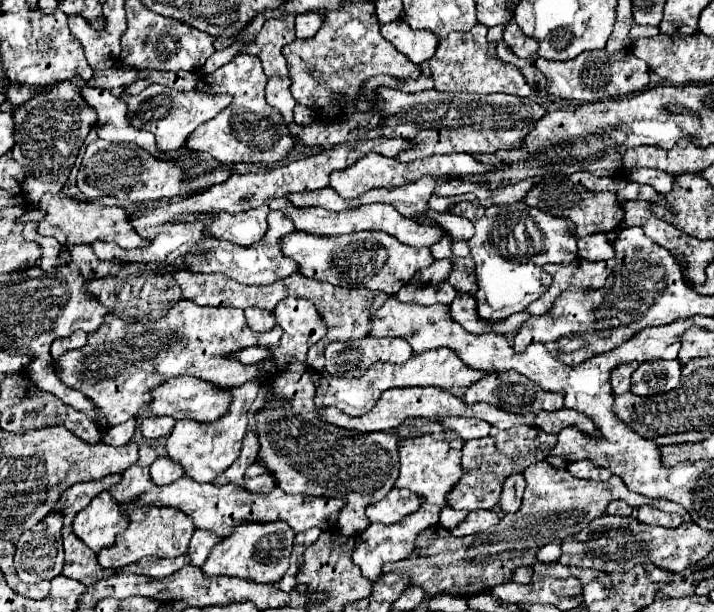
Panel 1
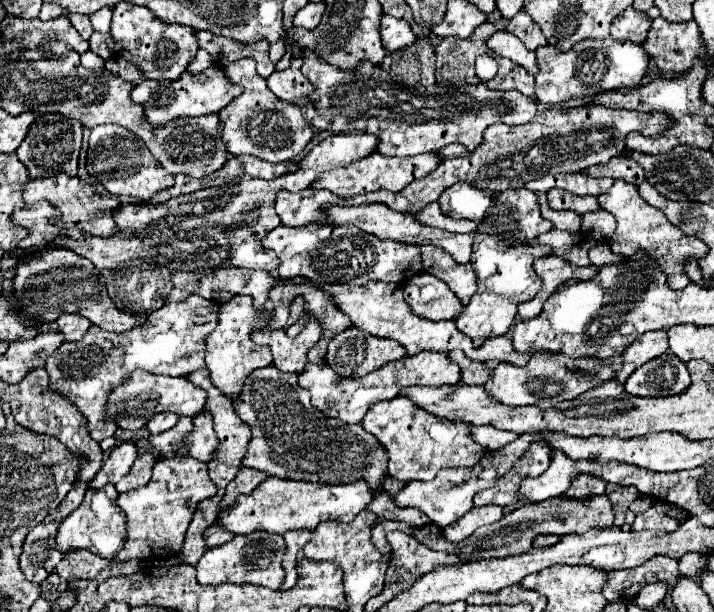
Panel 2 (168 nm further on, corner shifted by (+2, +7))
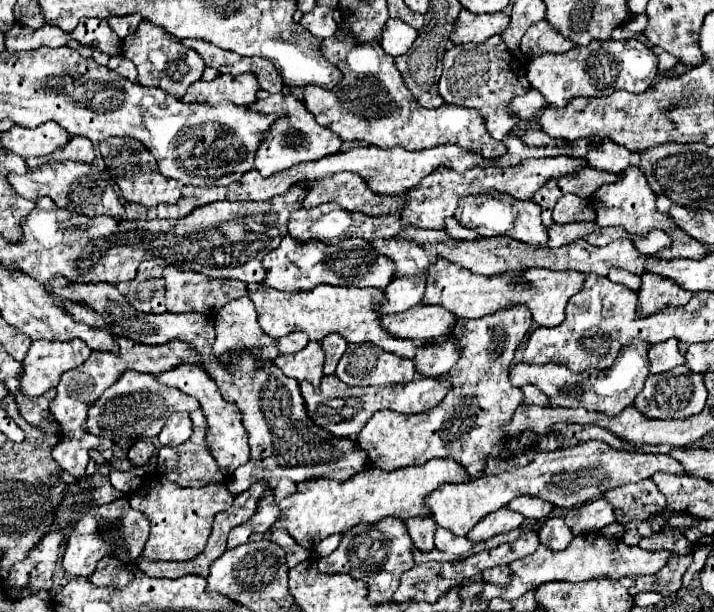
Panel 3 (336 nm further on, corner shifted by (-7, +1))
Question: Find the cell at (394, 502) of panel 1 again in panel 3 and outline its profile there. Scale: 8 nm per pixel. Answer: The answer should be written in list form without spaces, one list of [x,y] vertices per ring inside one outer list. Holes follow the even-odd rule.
[[[592,440],[592,442],[582,442],[580,446],[570,446],[568,450],[552,450],[552,452],[534,450],[534,458],[528,466],[512,468],[508,472],[500,472],[492,476],[482,476],[462,484],[444,484],[436,488],[432,494],[428,494],[426,506],[430,508],[440,528],[448,528],[456,536],[466,536],[480,518],[496,512],[516,496],[532,494],[548,500],[554,506],[572,508],[600,496],[600,492],[606,492],[608,488],[650,478],[654,472],[686,476],[684,466],[680,466],[680,462],[676,462],[668,454],[612,450],[612,446],[608,446],[606,442]]]

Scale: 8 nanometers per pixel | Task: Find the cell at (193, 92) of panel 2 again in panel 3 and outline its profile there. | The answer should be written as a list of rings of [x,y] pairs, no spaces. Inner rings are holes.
[[[246,72],[238,76],[226,76],[220,74],[218,78],[210,82],[194,82],[186,96],[182,98],[184,102],[198,102],[198,104],[208,104],[216,106],[220,102],[232,102],[236,106],[250,106],[256,102],[256,90],[258,90],[256,76]]]

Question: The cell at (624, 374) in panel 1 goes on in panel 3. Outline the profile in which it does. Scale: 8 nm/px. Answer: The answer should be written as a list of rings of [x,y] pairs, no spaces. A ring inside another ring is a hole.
[[[676,338],[664,340],[664,342],[658,342],[658,344],[650,346],[650,350],[648,350],[648,360],[650,360],[650,372],[652,372],[652,374],[666,372],[666,370],[672,370],[674,366],[684,364],[684,356],[682,356],[682,352],[678,350]]]

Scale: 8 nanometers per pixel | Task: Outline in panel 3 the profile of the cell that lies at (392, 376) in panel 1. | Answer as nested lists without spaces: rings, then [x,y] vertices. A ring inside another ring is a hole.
[[[324,376],[322,384],[312,390],[310,382],[300,382],[300,392],[306,400],[306,410],[308,416],[322,426],[324,430],[332,432],[334,436],[348,436],[348,438],[356,438],[356,434],[364,428],[364,422],[368,422],[368,418],[372,418],[372,414],[376,410],[396,410],[400,414],[418,414],[424,410],[434,408],[446,394],[448,394],[450,386],[448,382],[440,382],[440,378],[436,376],[424,376],[412,382],[406,382],[404,386],[366,386],[366,388],[354,388],[354,386],[346,386],[344,382],[340,382],[340,378],[332,376]]]

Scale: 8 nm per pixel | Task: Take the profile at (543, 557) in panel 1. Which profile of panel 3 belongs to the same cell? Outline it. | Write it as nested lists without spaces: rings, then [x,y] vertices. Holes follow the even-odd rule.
[[[548,518],[548,522],[544,522],[538,538],[540,538],[540,544],[548,546],[550,550],[564,550],[570,546],[574,536],[568,530],[568,526],[564,524],[564,518]]]

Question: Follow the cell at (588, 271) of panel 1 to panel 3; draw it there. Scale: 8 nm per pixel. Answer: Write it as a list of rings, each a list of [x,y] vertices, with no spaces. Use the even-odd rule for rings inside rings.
[[[438,258],[438,262],[434,262],[428,268],[426,294],[422,300],[426,304],[438,304],[444,306],[446,310],[452,310],[456,318],[482,318],[486,314],[494,314],[500,308],[524,302],[530,308],[532,320],[538,326],[558,326],[564,320],[566,302],[570,300],[570,296],[580,292],[580,286],[584,284],[586,278],[576,270],[552,272],[544,268],[528,268],[520,276],[522,280],[518,280],[518,272],[504,272],[498,276],[478,276],[462,266]]]

